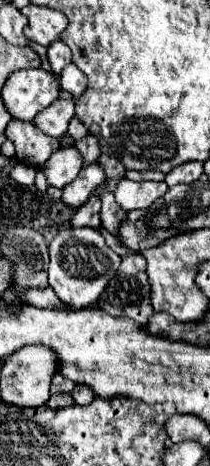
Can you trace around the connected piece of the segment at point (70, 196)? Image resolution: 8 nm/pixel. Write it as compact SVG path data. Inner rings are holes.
M93 163L89 167L85 167L75 181L71 181L65 189L63 189L63 201L69 205L69 207L81 207L89 195L105 183L105 171L99 163Z

